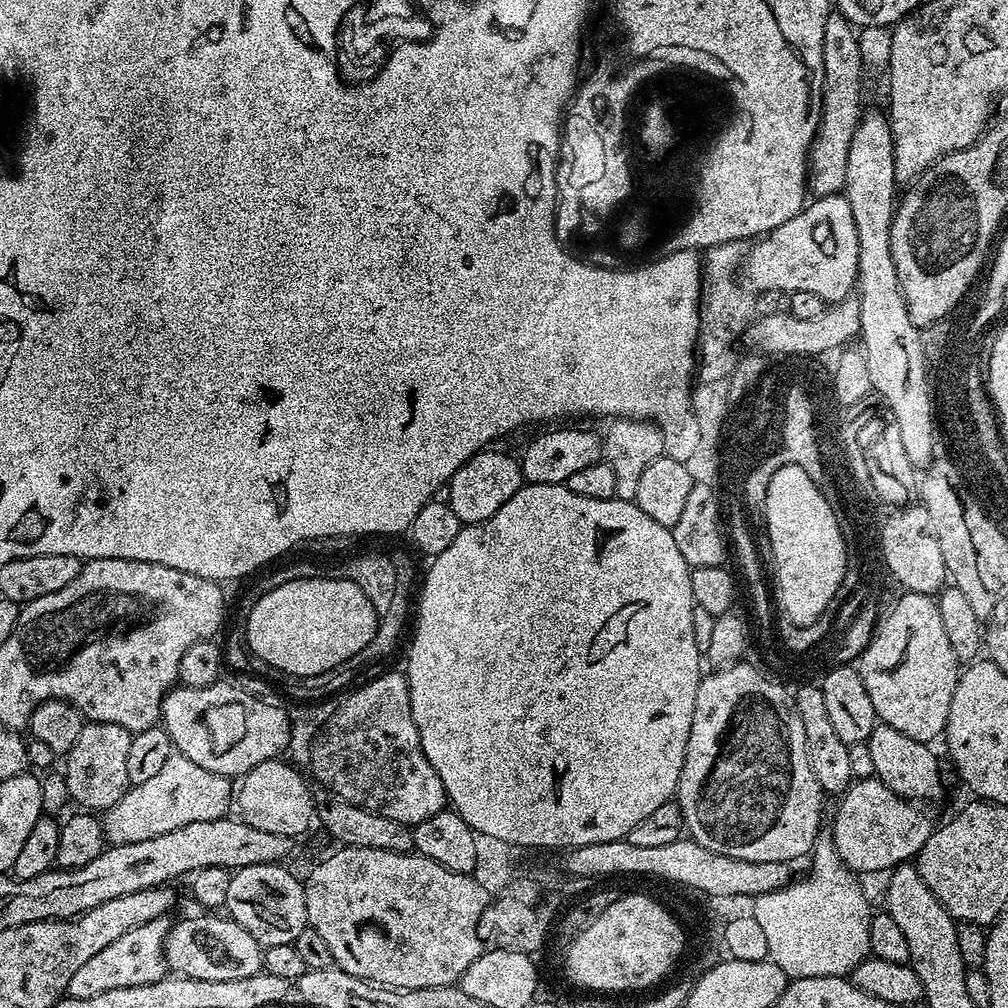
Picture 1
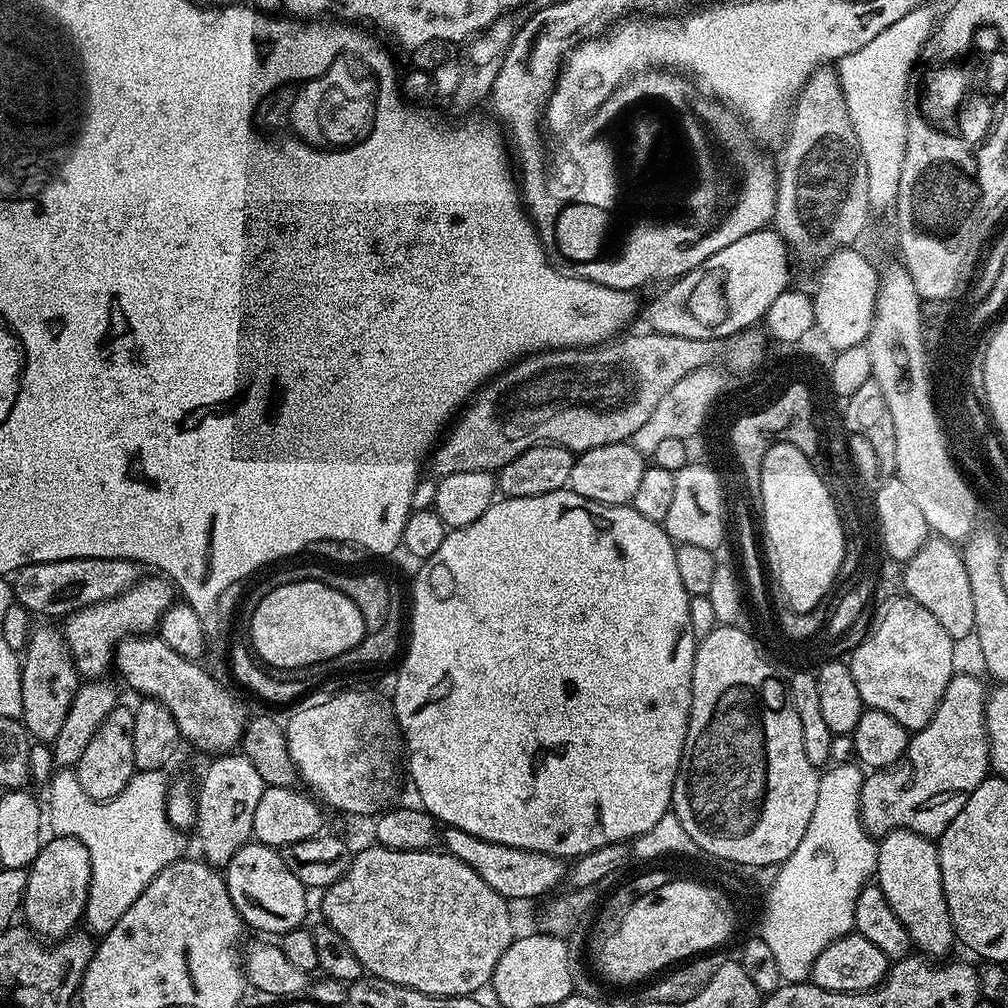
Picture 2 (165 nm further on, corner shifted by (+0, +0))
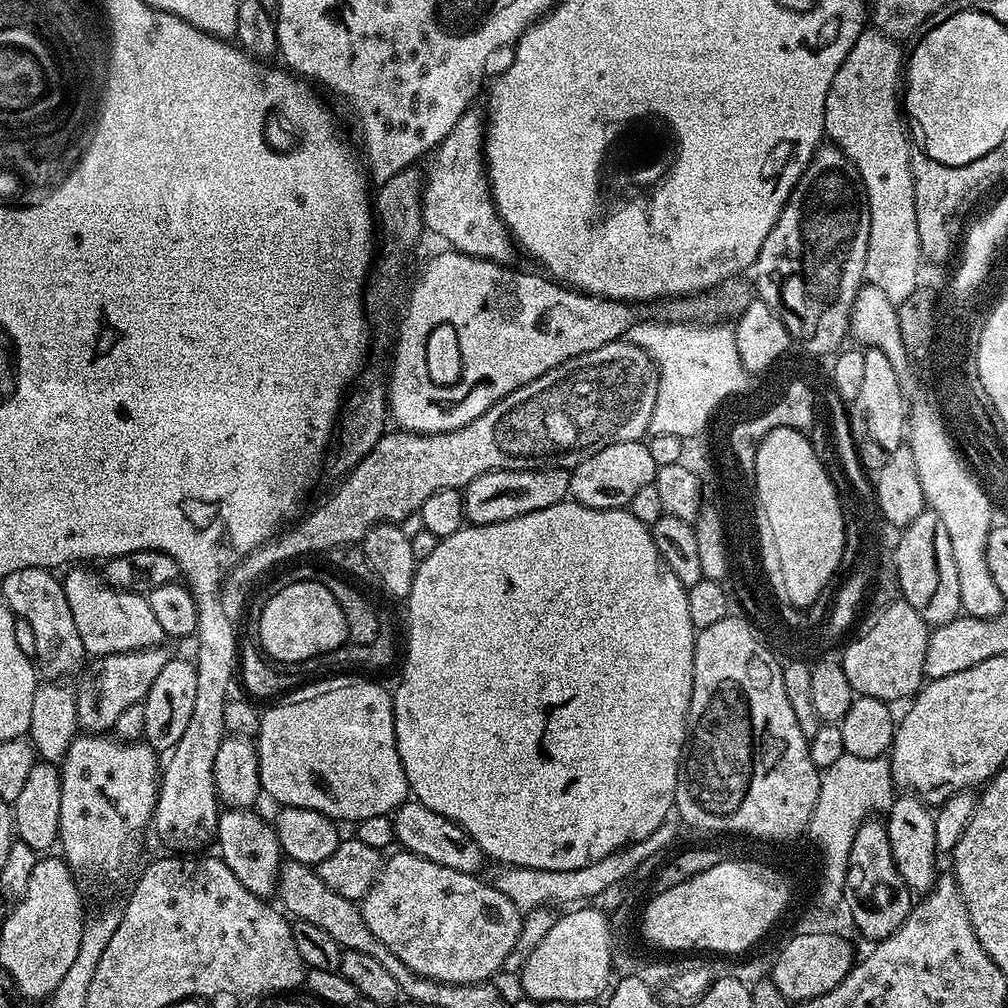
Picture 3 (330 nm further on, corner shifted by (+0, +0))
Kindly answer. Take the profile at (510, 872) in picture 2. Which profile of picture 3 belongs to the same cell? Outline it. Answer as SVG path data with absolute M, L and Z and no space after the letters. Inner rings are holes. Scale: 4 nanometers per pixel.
M405 800L392 816L392 825L396 835L395 843L403 851L413 852L430 862L438 862L438 866L450 866L450 870L462 870L471 876L483 873L486 857L478 842L474 842L474 838L470 838L470 834L462 826L430 810L419 800Z

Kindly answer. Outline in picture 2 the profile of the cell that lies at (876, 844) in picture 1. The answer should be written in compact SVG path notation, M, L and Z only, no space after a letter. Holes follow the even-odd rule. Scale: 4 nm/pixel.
M953 675L952 681L946 686L946 694L942 694L942 702L938 702L938 710L934 710L934 718L930 718L930 722L926 722L924 728L915 729L908 737L908 750L904 757L890 768L882 768L872 770L865 775L864 785L862 786L862 794L860 795L860 817L864 823L864 828L868 831L869 836L879 838L888 832L893 832L899 828L906 830L914 830L918 834L929 838L939 838L946 826L950 826L950 822L954 822L954 817L958 815L958 810L962 810L962 806L966 806L966 798L977 786L979 786L984 777L989 775L990 761L988 759L988 727L984 721L984 706L986 703L986 687L976 676L960 676Z

